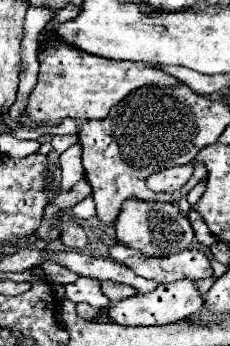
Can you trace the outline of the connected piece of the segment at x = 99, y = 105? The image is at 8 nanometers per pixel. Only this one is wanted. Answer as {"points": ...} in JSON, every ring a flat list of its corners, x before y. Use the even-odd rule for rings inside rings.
{"points":[[51,41,43,53,39,53,39,81,29,95,27,115,39,123,61,123,65,117,79,121,105,119,111,107,115,107,127,93,141,89,141,85,171,87,181,85,181,81,165,73,159,65,147,65,143,61,111,61,83,53,61,41]]}

